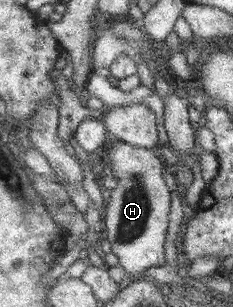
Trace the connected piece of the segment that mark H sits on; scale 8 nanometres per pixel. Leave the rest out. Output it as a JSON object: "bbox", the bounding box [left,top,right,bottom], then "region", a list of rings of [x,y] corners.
{"bbox":[103,140,172,283],"region":[[[122,140],[108,149],[109,163],[105,167],[117,178],[117,186],[105,208],[103,233],[111,243],[111,252],[127,271],[127,283],[142,279],[148,267],[160,267],[167,262],[165,245],[171,222],[172,193],[164,179],[164,165],[158,154],[153,148],[135,146]]]}

